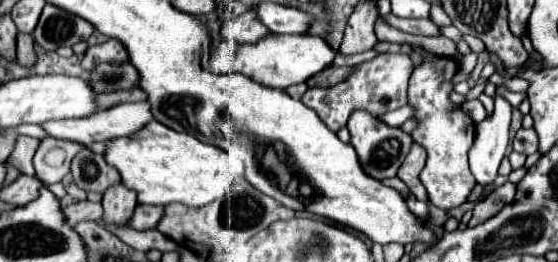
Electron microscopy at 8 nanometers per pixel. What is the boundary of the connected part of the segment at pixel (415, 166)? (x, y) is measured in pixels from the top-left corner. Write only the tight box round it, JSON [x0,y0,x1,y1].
[397,142,427,202]

